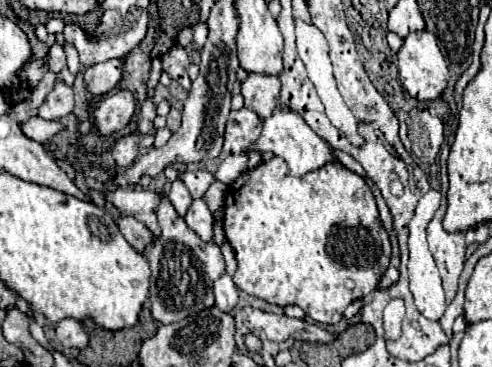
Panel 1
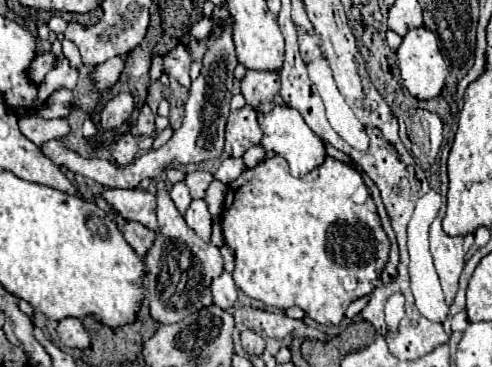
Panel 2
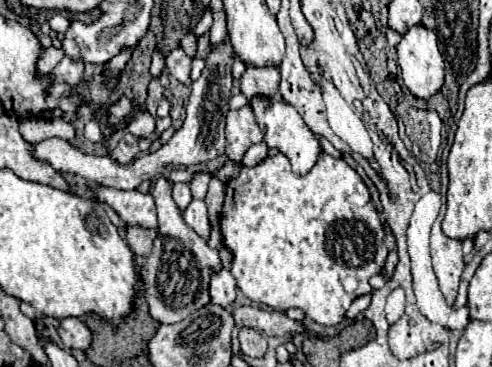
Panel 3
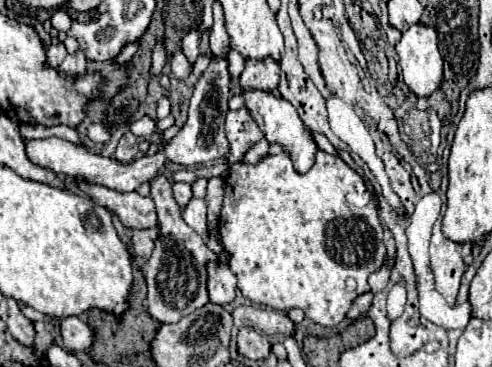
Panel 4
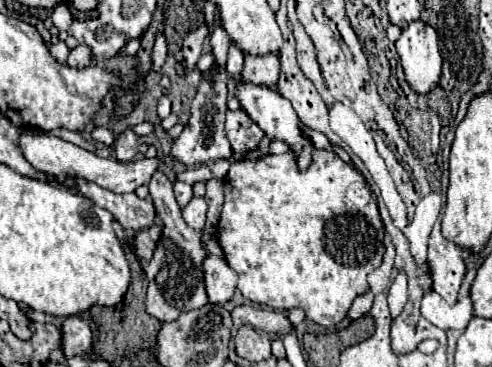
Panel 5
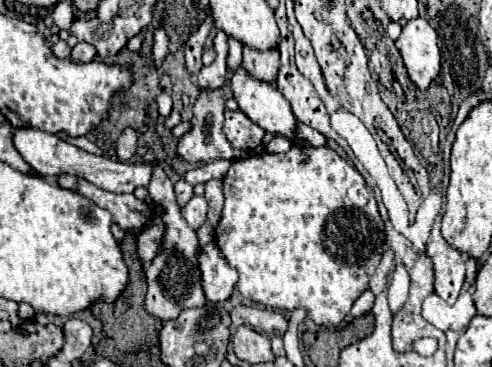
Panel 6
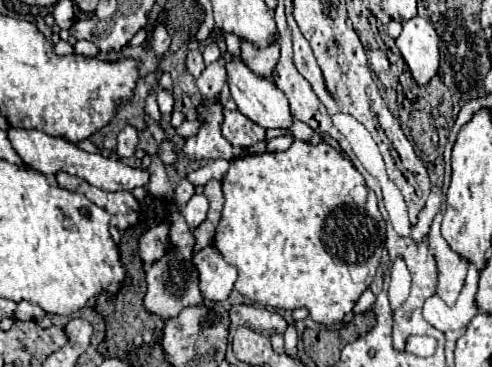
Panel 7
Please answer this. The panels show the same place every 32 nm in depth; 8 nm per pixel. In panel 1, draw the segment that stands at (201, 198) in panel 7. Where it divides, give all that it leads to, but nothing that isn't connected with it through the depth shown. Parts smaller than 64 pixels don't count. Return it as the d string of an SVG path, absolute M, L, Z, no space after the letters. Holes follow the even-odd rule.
M194 200L188 214L186 214L186 224L206 242L212 240L212 228L214 228L214 216L210 208L206 206L204 200Z

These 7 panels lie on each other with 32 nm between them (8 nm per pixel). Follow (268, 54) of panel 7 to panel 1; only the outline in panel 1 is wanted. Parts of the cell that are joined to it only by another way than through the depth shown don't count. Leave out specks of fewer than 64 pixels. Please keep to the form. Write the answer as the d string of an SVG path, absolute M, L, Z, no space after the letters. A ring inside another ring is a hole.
M248 74L242 82L242 96L244 106L252 108L260 120L270 116L278 104L280 94L280 78L278 76L262 76L262 74Z

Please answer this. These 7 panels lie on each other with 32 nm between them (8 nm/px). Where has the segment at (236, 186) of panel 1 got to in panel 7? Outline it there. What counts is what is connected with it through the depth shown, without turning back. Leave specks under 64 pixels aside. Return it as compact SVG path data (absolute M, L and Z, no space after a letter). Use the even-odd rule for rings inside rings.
M294 140L294 144L286 150L286 152L264 152L264 154L244 154L238 156L230 162L230 170L226 172L224 180L222 180L222 190L224 190L224 210L222 210L222 220L216 228L216 236L214 236L214 246L218 248L218 252L224 256L224 260L228 264L232 264L238 270L238 280L234 284L234 288L244 296L250 298L252 302L260 302L264 306L272 306L272 308L282 308L282 310L294 310L294 308L306 308L310 312L310 318L318 324L324 326L332 326L342 322L342 318L346 314L352 312L356 300L360 298L360 294L370 286L376 268L380 264L380 256L384 250L384 242L386 242L386 224L384 218L378 210L376 204L376 194L366 186L362 174L354 168L354 164L340 154L338 150L334 150L332 146L328 146L326 142L312 146L308 142L302 140Z

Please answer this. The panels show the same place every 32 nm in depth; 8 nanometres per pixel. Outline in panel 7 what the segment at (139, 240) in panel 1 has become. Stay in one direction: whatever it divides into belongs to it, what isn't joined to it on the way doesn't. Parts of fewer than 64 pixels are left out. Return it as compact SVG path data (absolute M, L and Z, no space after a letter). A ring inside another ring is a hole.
M158 224L140 236L138 254L144 264L152 264L166 254L168 248L168 224Z

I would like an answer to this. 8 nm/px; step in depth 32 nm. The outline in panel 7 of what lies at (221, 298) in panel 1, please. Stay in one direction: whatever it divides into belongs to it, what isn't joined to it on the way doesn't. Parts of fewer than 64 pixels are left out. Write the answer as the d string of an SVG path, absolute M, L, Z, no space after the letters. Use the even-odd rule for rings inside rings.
M210 244L208 248L202 248L194 256L198 274L200 274L200 290L206 300L222 302L230 296L234 282L238 278L238 272L234 266L230 266L220 252Z

